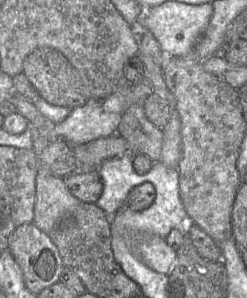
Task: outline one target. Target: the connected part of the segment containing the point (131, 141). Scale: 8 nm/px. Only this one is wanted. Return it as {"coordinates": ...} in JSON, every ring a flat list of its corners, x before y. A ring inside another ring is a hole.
{"coordinates":[[134,104,124,112,117,133,126,140,132,156,143,154,153,162,161,160,164,132,149,121,142,104]]}

